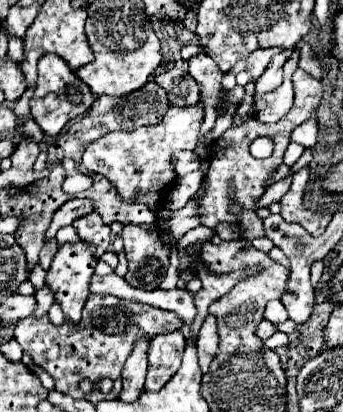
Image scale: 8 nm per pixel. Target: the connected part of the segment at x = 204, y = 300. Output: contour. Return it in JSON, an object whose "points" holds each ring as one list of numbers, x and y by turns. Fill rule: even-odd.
{"points":[[201,263,201,265,199,265,199,271,197,271,197,277,203,281,203,289,195,295,195,305,197,305,199,315,196,315,192,325,194,339,198,336,201,321,205,321,205,317,207,317,209,305,211,305,217,297,225,295,225,293,237,283,237,279,241,278,241,273,236,271,226,275,219,275,219,273,209,271,209,269]]}

